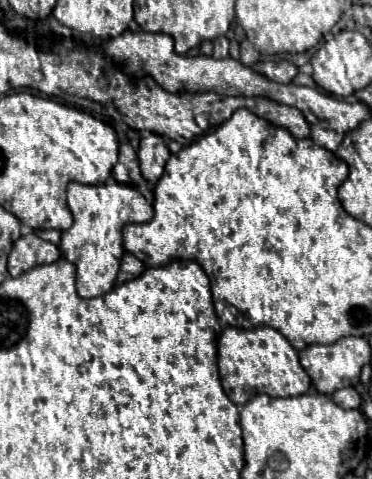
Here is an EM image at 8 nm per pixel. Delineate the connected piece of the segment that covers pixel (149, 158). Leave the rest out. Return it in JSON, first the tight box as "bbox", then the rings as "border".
{"bbox":[138,133,170,183],"border":[[[150,133],[148,137],[144,137],[140,141],[138,157],[140,157],[140,167],[142,167],[144,179],[148,179],[150,183],[156,183],[164,173],[164,165],[170,157],[170,151],[168,151],[162,135]]]}

